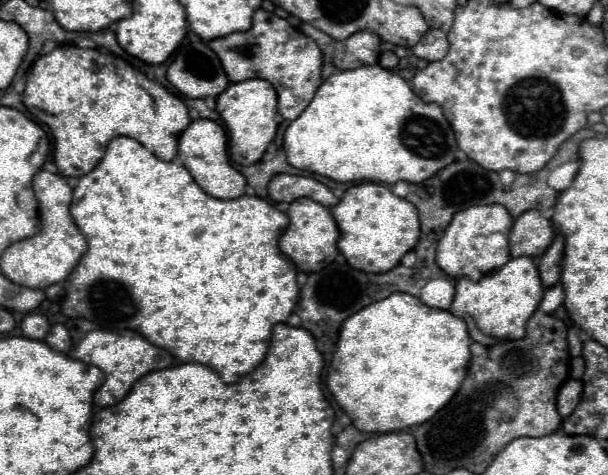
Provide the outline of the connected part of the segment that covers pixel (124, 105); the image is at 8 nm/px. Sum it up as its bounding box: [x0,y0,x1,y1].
[23,45,191,177]

